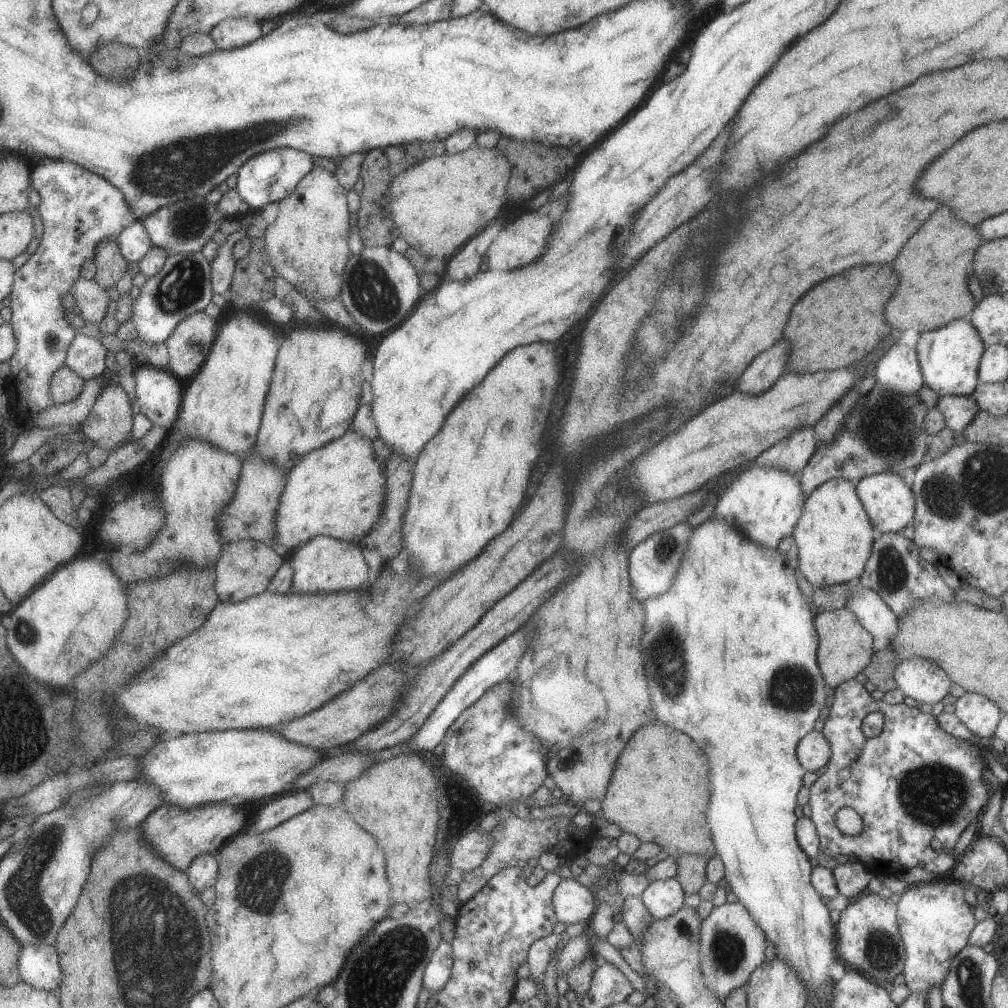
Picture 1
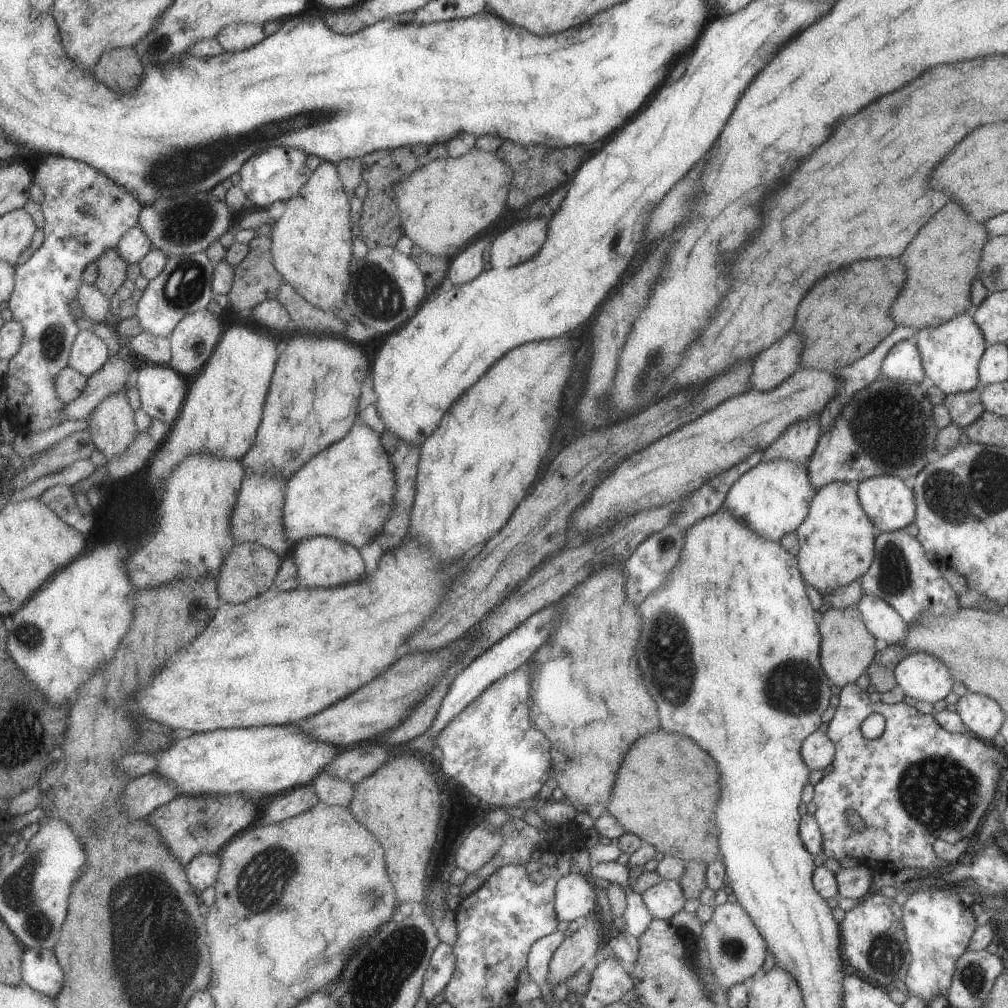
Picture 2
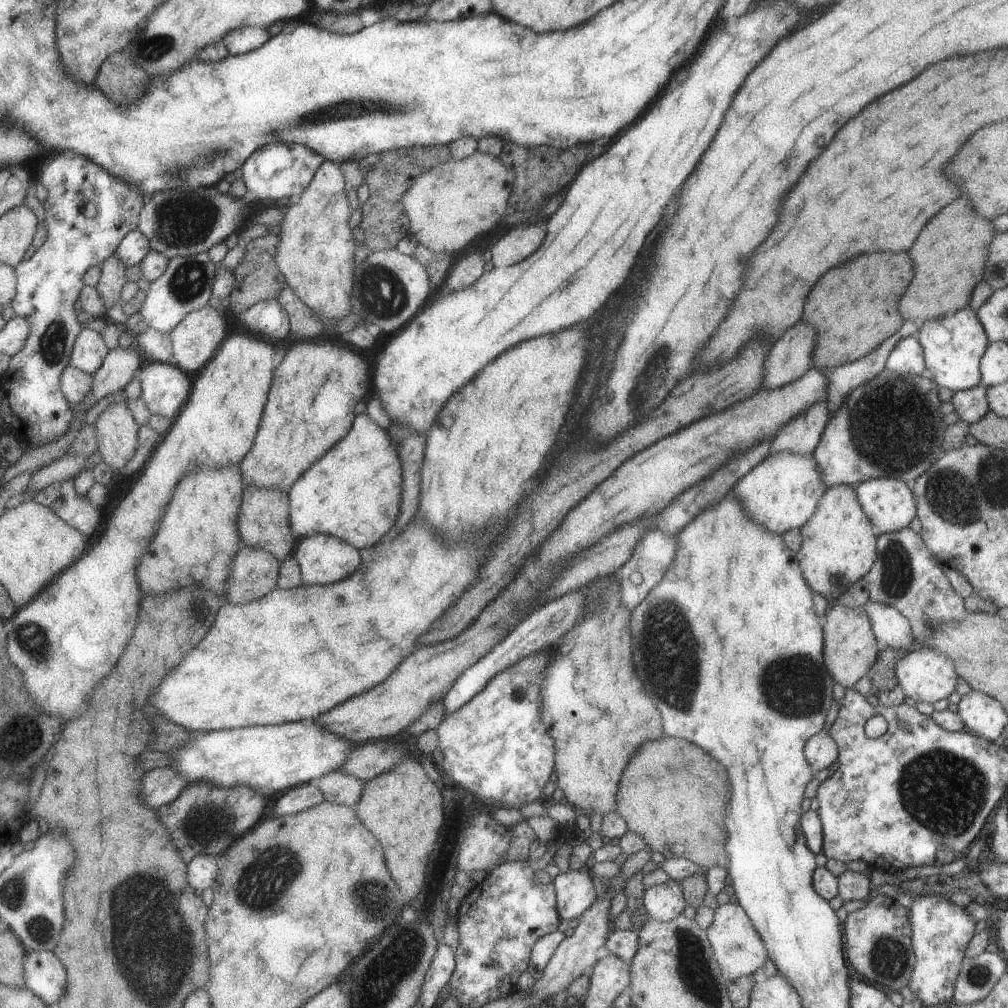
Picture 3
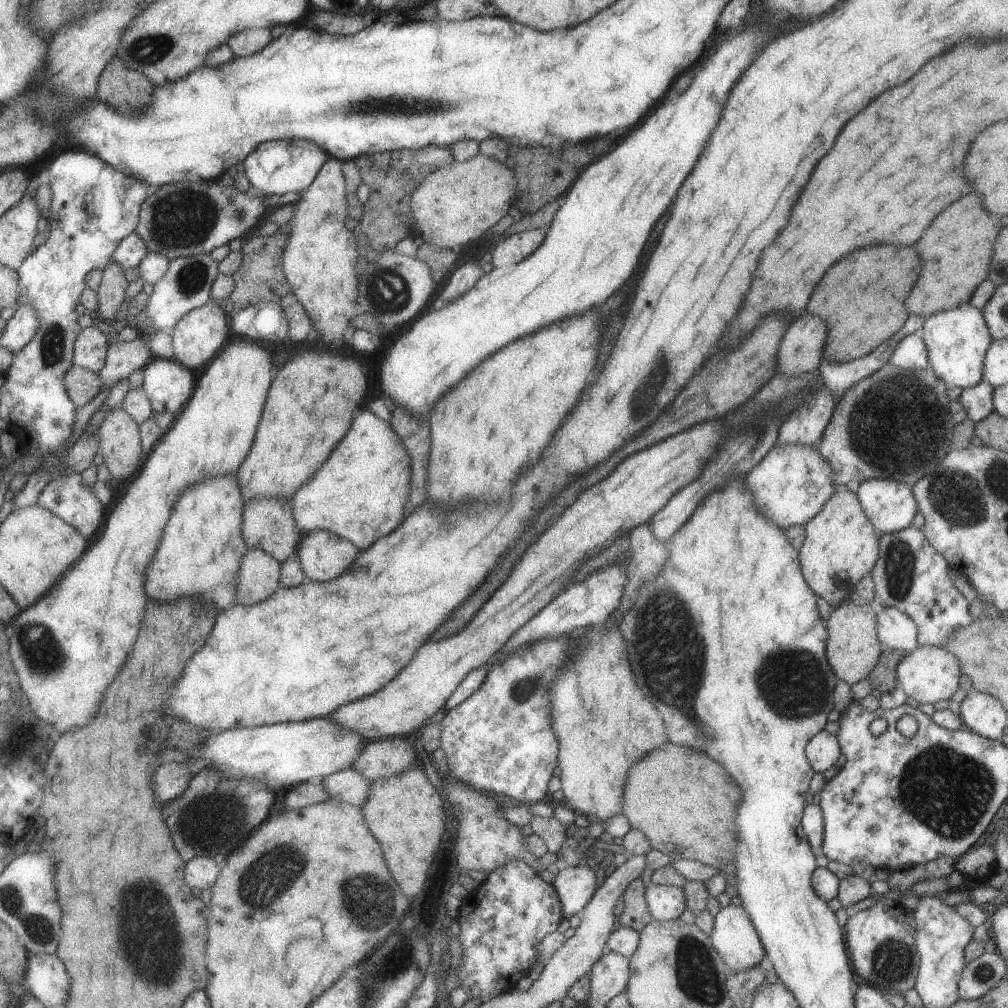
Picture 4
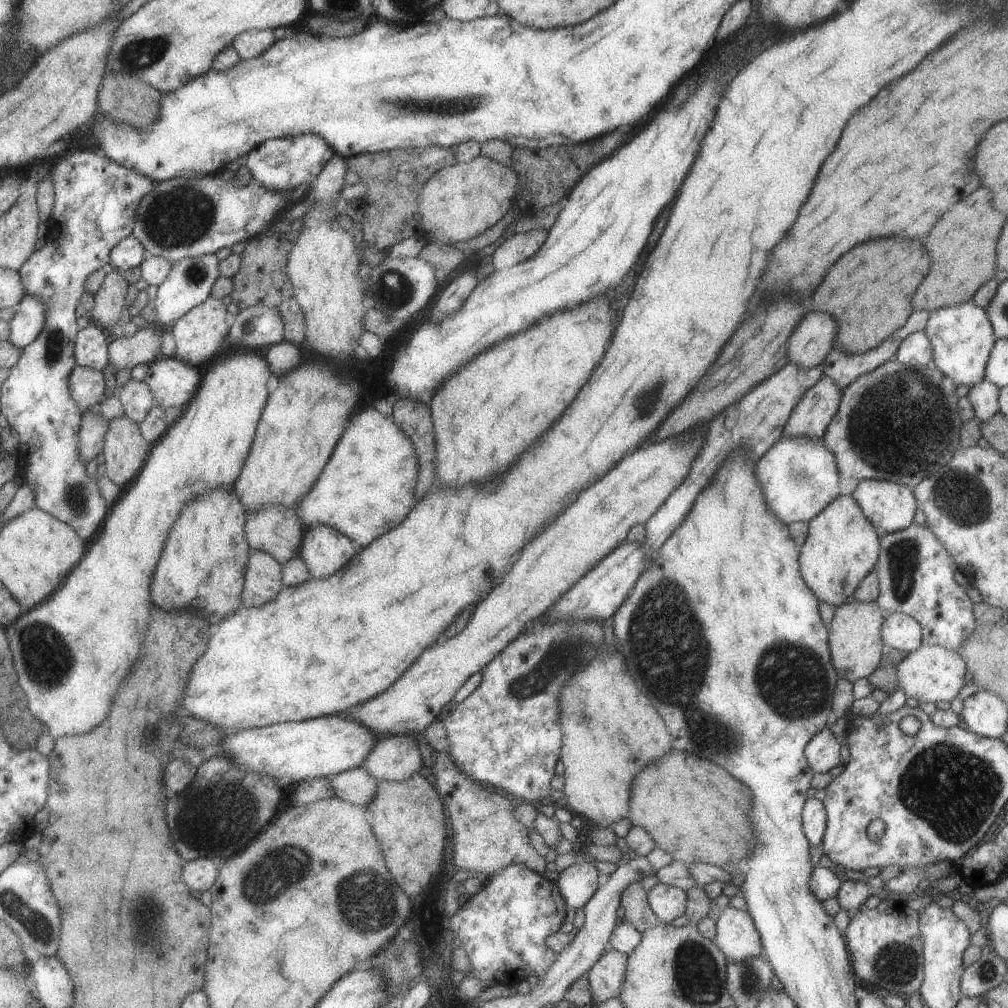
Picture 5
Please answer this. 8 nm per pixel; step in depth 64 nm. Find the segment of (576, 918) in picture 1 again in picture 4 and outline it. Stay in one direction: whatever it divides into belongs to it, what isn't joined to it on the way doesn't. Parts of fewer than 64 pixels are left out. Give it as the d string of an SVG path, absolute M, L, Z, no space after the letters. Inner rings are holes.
M591 861L574 867L563 865L554 878L553 885L562 902L564 917L570 919L576 913L580 914L594 896L599 886L596 867L591 866Z

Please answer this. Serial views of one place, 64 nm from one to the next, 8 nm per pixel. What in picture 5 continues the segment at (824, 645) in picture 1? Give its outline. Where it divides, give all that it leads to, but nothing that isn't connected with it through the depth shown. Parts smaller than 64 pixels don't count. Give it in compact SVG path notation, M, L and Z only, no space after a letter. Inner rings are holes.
M851 599L848 603L836 607L828 629L831 658L840 676L846 677L853 683L872 674L878 668L886 645L880 634L884 620L886 613L876 601L860 602Z

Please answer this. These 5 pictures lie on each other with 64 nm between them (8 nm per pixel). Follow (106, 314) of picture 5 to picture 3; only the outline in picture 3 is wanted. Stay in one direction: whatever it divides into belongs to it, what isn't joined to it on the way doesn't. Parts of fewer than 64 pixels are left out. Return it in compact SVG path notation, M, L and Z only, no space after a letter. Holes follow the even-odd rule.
M114 254L99 264L99 267L102 274L96 287L108 312L116 302L121 302L122 289L127 282L127 266Z

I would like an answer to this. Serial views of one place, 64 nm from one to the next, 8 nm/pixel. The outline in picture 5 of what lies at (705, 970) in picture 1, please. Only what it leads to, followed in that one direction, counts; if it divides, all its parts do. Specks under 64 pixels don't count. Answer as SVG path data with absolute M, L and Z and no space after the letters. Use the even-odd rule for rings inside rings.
M728 905L724 910L721 910L720 918L715 923L717 933L713 941L722 950L727 960L750 960L754 956L764 954L760 933L746 908L736 909Z

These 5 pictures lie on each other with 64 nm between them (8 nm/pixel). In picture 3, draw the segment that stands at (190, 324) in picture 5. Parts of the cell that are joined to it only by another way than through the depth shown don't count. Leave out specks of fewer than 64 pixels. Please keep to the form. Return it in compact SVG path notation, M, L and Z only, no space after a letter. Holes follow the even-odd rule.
M210 305L189 312L170 333L174 354L173 364L188 374L198 372L214 358L215 353L222 346L222 341L226 338L226 333L228 332L224 316Z

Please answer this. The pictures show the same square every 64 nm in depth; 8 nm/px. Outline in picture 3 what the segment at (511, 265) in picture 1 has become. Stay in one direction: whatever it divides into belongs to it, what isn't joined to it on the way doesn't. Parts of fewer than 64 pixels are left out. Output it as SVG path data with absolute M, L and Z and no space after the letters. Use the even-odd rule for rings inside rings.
M539 221L537 224L530 224L524 228L519 225L513 230L508 230L500 240L496 240L496 244L491 248L493 266L507 267L522 262L532 252L536 252L542 246L542 222Z

